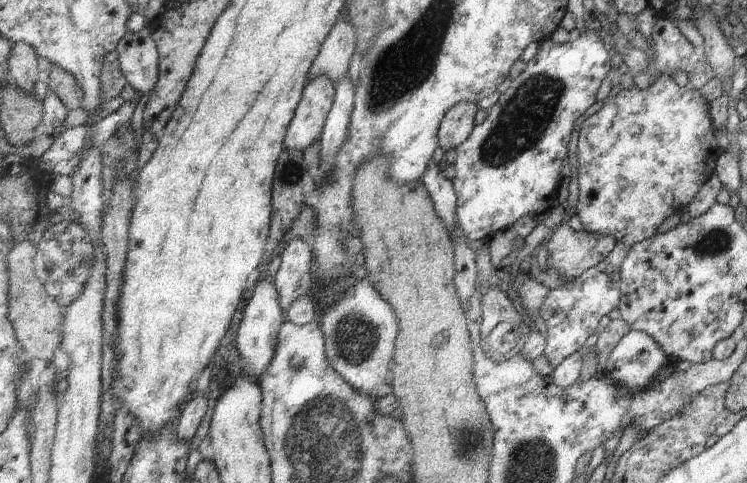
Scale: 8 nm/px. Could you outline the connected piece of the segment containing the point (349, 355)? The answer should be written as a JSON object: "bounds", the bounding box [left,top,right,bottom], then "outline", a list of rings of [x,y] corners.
{"bounds":[320,278,400,400],"outline":[[[367,278],[351,279],[348,284],[349,288],[335,300],[335,306],[322,312],[320,325],[326,336],[326,353],[333,368],[353,388],[357,388],[357,392],[375,400],[380,399],[393,393],[387,378],[394,362],[397,334],[400,331],[399,318],[395,308],[377,294]]]}

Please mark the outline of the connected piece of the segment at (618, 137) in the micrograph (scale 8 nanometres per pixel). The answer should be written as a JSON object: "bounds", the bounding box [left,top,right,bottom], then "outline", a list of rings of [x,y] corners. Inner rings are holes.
{"bounds":[575,74,722,245],"outline":[[[653,74],[653,82],[639,90],[633,84],[627,90],[620,89],[615,96],[608,96],[603,102],[603,106],[592,116],[585,119],[579,126],[579,140],[577,142],[577,185],[579,198],[577,198],[577,210],[575,214],[581,221],[581,230],[587,233],[594,233],[602,236],[611,236],[625,245],[633,245],[637,242],[642,242],[650,238],[656,233],[658,227],[663,220],[666,220],[673,213],[679,212],[685,205],[692,202],[693,196],[701,189],[701,186],[709,179],[709,176],[714,172],[715,162],[722,154],[722,150],[716,145],[714,138],[714,126],[710,122],[708,116],[708,104],[699,95],[698,90],[689,89],[687,86],[680,88],[669,75]]]}

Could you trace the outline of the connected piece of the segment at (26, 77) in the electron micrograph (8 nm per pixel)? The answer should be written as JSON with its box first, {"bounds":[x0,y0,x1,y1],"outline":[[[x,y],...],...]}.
{"bounds":[9,42,39,94],"outline":[[[26,42],[14,43],[9,66],[9,81],[29,94],[35,94],[35,84],[39,80],[39,60],[36,48]]]}

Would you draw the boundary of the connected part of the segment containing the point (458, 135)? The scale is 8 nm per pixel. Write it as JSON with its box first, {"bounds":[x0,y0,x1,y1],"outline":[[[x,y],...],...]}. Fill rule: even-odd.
{"bounds":[440,102,477,151],"outline":[[[461,102],[451,108],[440,124],[440,148],[443,151],[456,149],[474,132],[477,103]]]}

